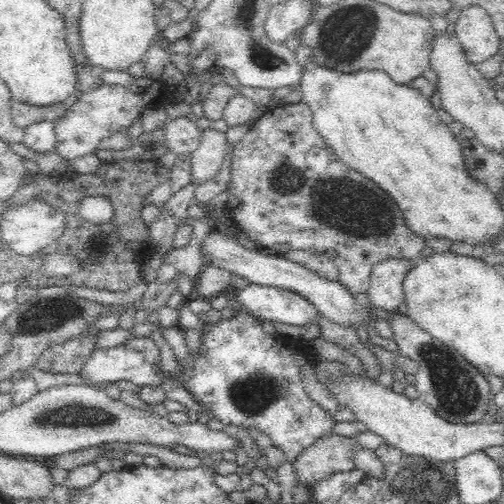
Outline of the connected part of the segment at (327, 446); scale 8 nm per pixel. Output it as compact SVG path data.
M338 434L322 438L304 450L296 462L296 480L298 484L312 488L325 476L356 470L352 459L352 448L359 446L356 437L345 437Z

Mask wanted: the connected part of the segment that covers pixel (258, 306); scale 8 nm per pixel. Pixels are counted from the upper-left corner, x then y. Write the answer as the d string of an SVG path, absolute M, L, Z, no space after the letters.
M251 284L244 288L244 290L234 291L234 297L242 308L245 308L249 314L253 314L253 316L259 318L259 320L279 322L280 324L288 324L297 327L310 323L317 324L317 318L320 316L315 306L305 298L302 298L302 296L275 287Z

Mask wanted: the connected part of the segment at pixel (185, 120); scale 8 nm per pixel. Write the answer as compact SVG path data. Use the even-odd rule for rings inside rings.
M178 117L168 120L164 126L164 145L172 153L192 154L200 140L201 130L194 117Z

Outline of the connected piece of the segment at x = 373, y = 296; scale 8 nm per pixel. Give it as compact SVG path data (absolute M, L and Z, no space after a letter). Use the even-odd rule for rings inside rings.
M390 258L376 264L372 270L369 288L364 298L377 308L396 311L404 302L403 283L415 261L406 258Z

